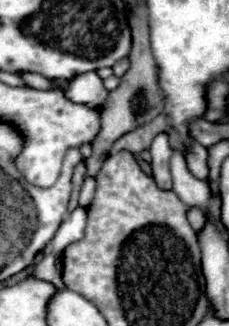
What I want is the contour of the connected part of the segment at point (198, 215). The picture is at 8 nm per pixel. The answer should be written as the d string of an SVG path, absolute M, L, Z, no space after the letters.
M190 208L188 210L188 222L194 228L194 232L200 232L204 228L204 224L206 224L206 216L198 208Z

